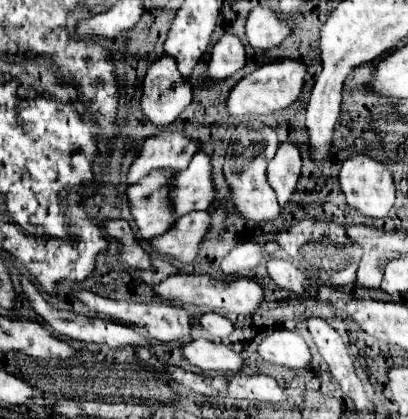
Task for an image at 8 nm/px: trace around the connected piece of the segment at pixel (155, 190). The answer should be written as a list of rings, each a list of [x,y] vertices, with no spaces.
[[[155,171],[155,175],[147,175],[147,179],[141,179],[135,185],[127,187],[127,201],[133,215],[133,221],[137,225],[137,231],[143,239],[151,239],[151,235],[163,235],[163,231],[171,229],[171,215],[167,215],[167,189],[165,185],[171,183],[173,173],[171,171]]]

